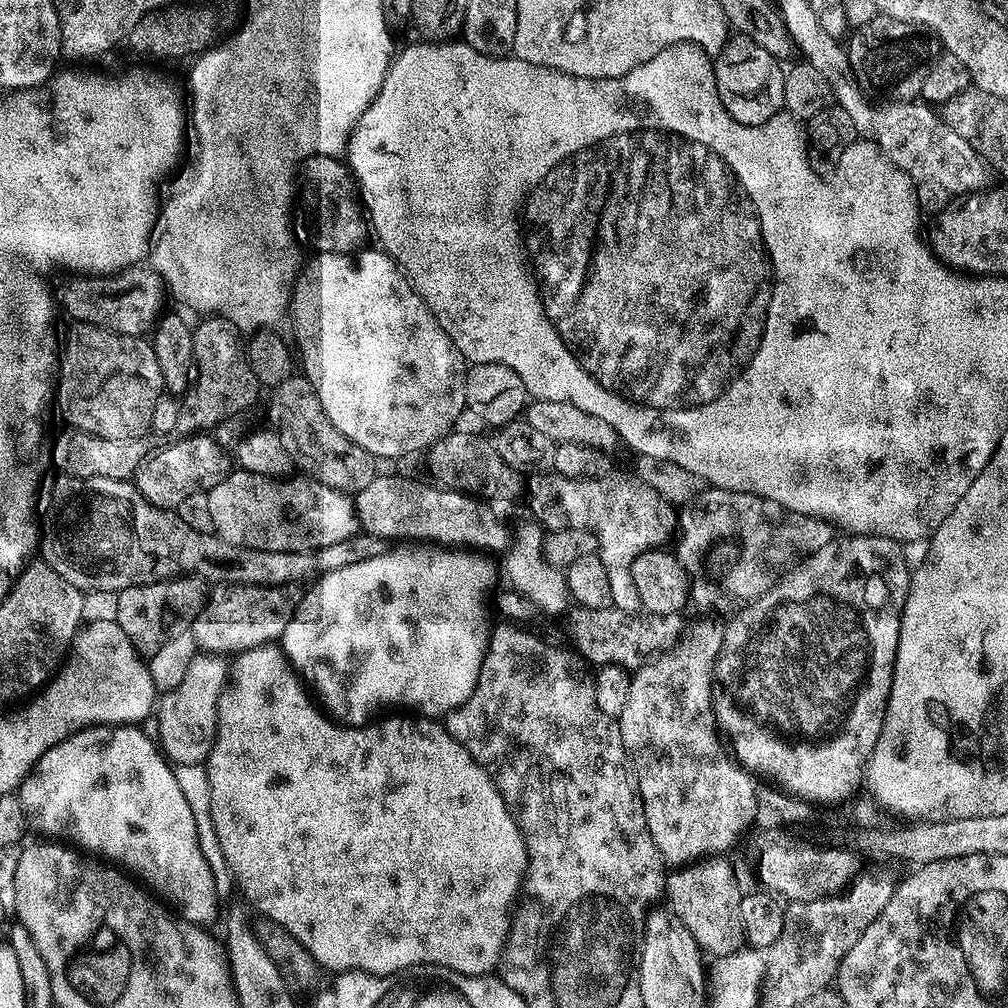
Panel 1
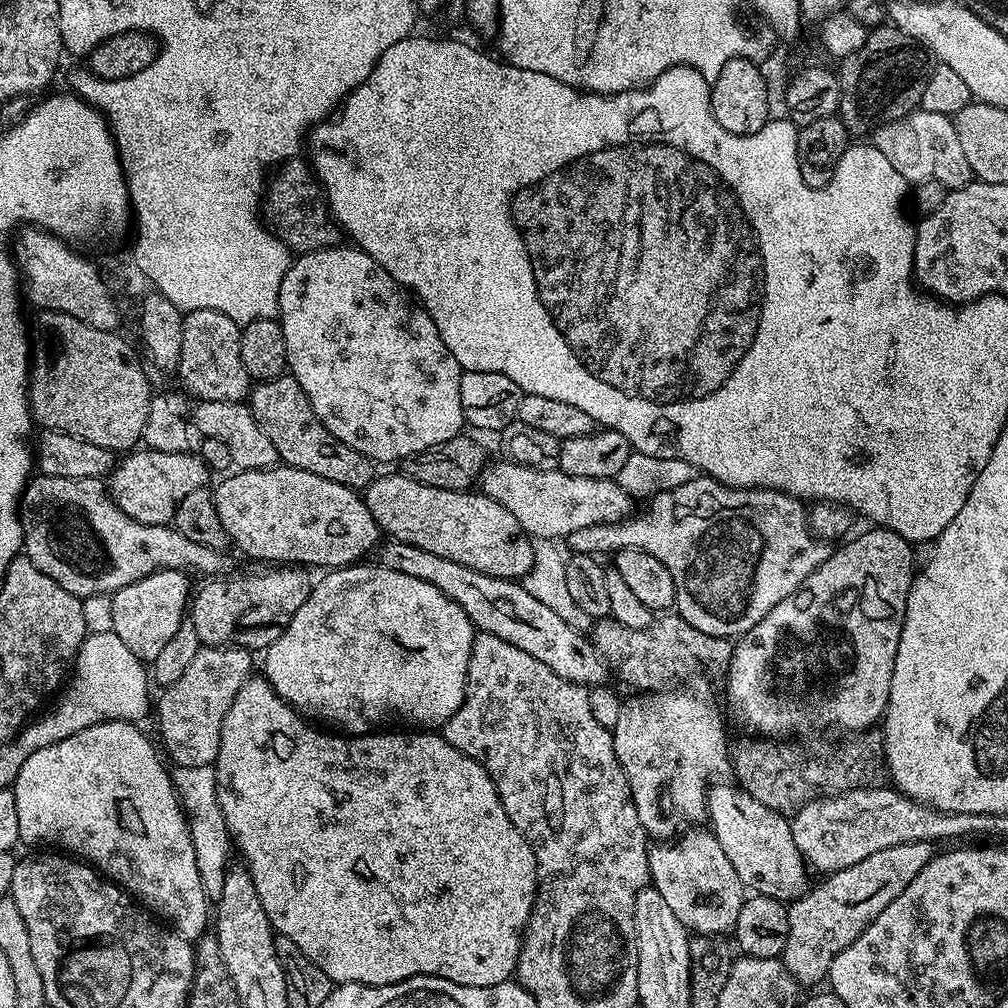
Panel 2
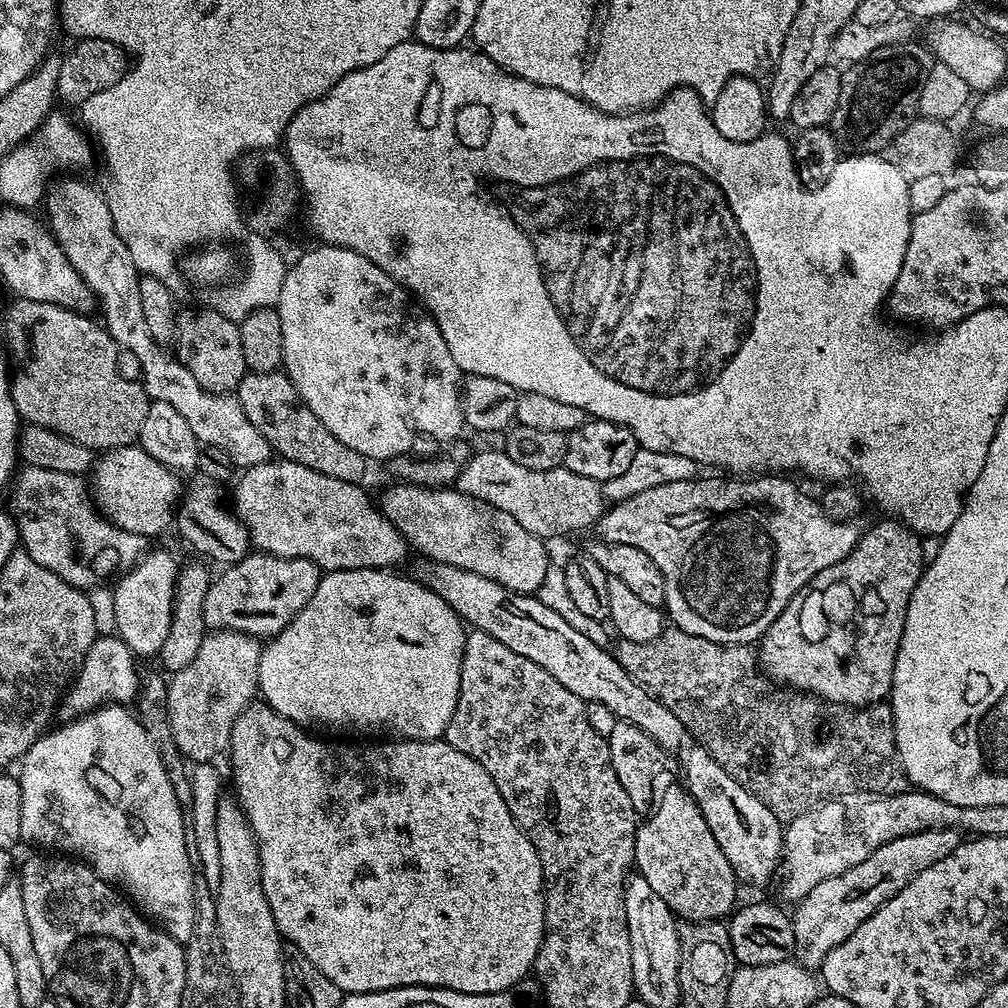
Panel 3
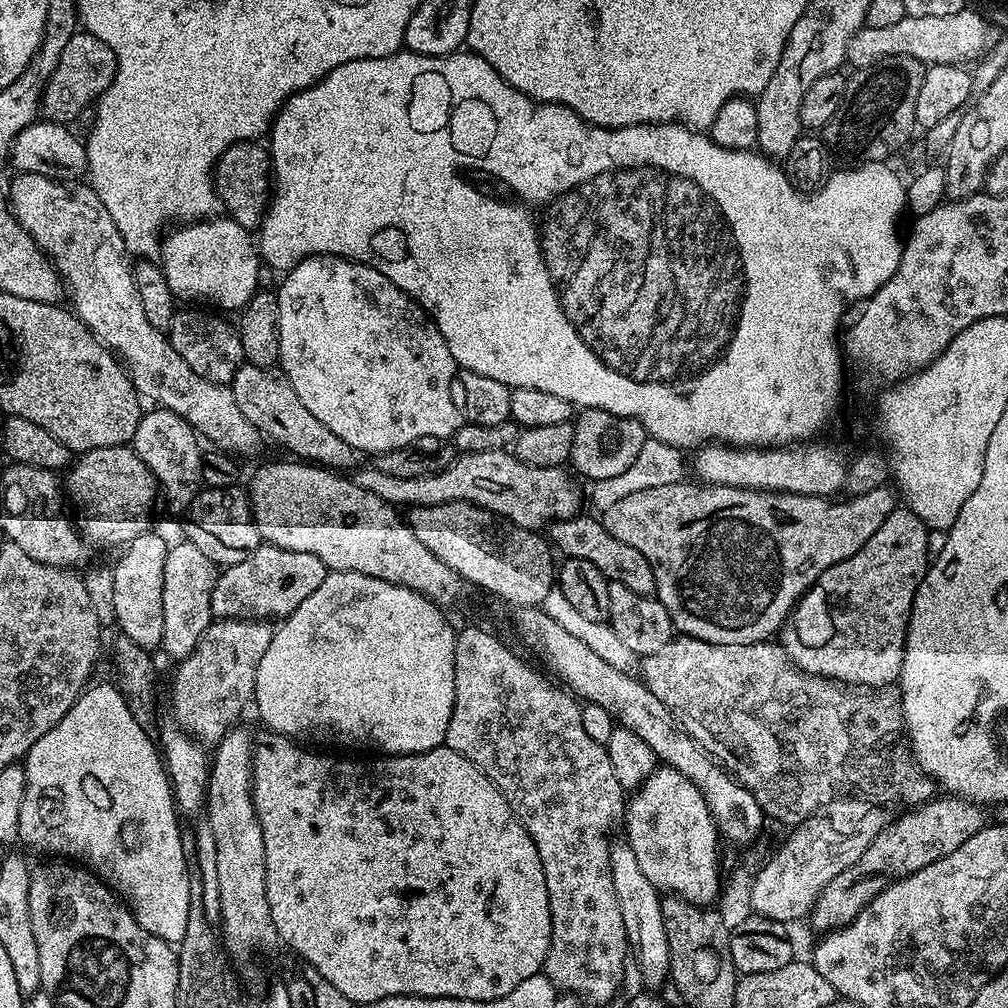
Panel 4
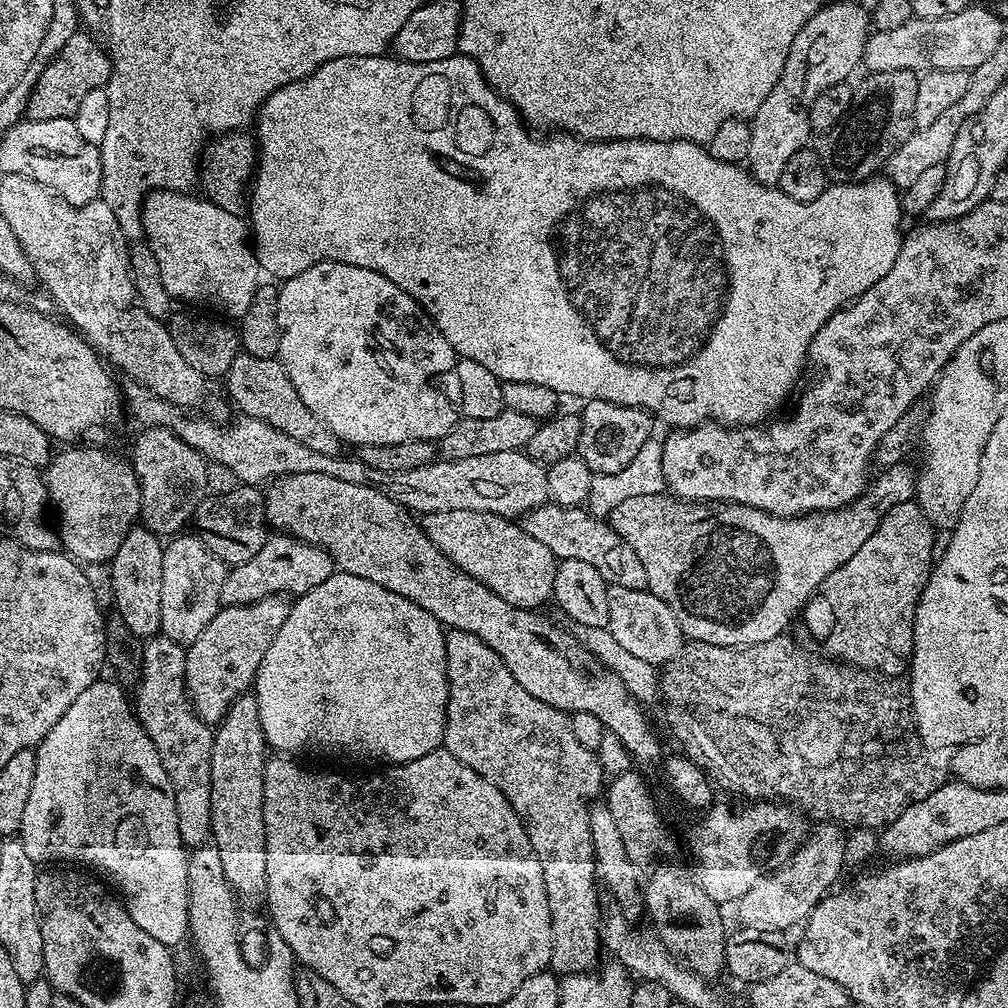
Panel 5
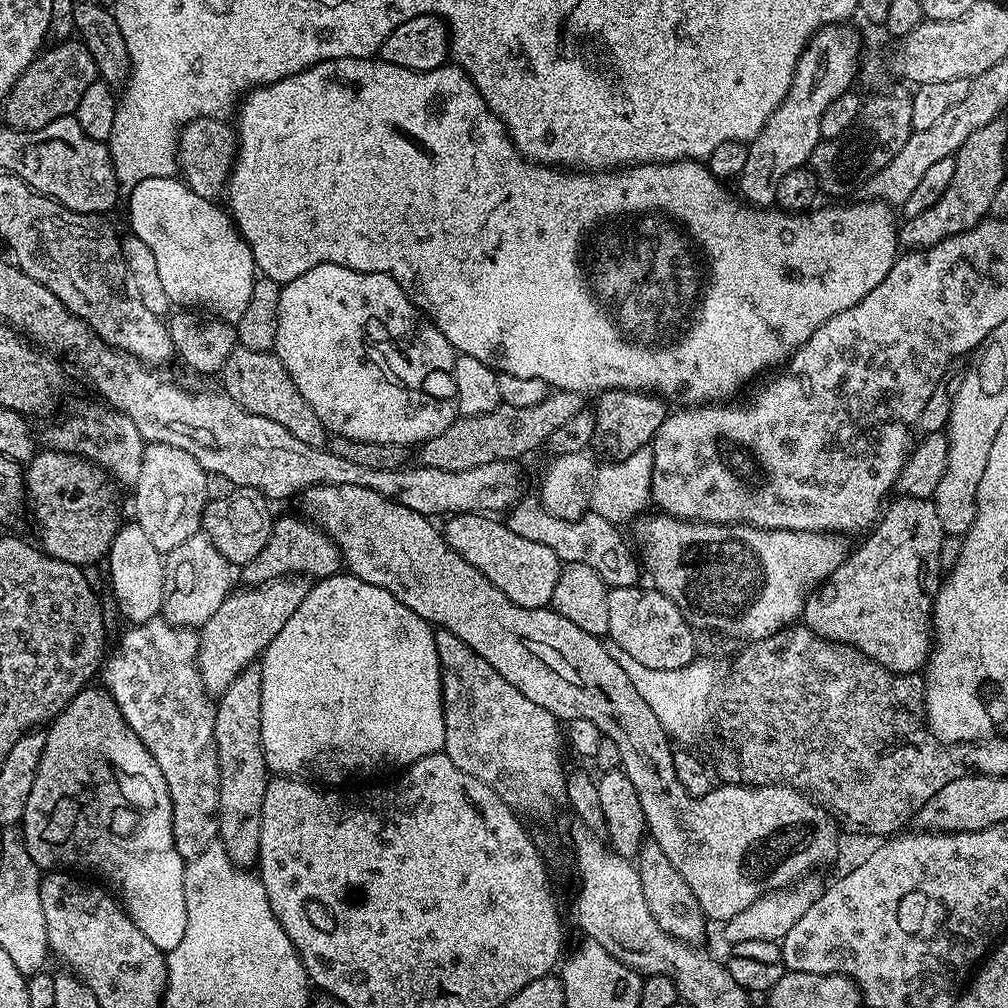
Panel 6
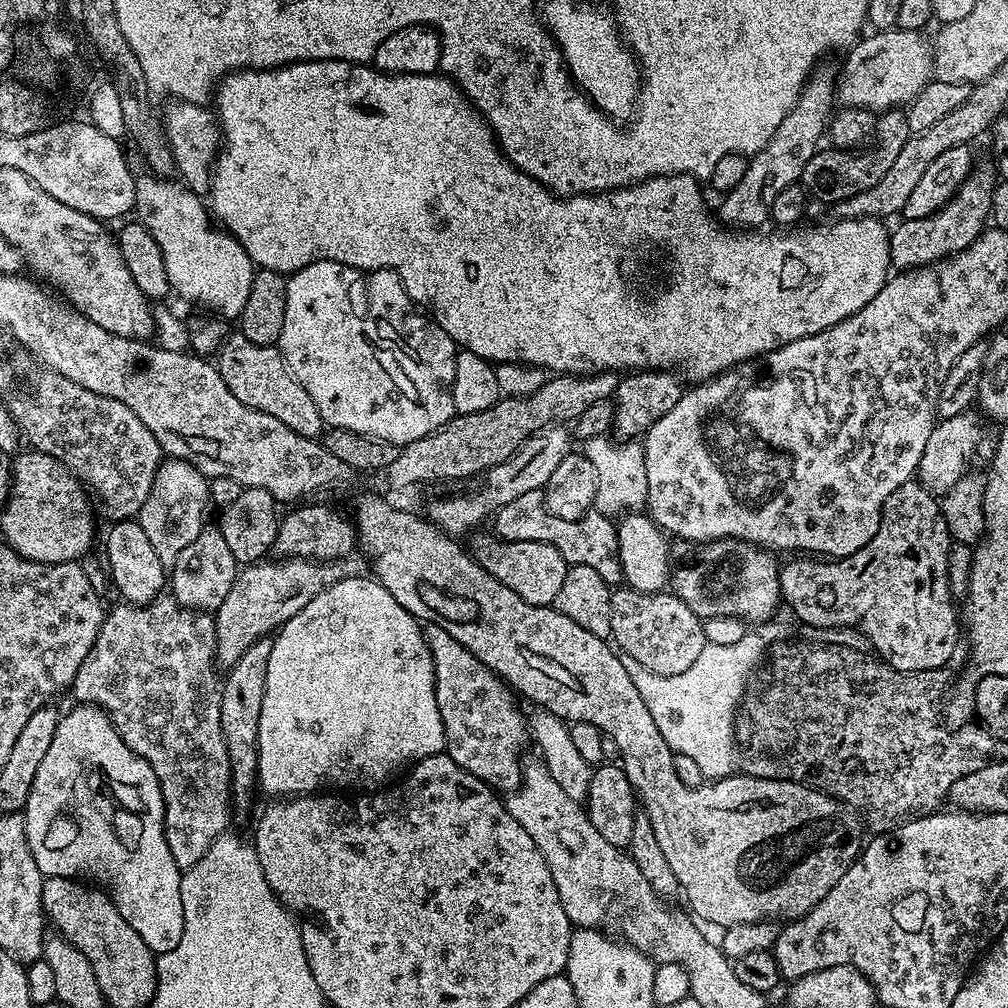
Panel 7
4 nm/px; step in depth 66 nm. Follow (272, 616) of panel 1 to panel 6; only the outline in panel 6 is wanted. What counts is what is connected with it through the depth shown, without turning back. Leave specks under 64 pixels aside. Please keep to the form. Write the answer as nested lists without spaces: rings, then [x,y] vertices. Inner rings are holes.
[[[277,515],[273,519],[272,536],[266,546],[262,546],[262,554],[239,569],[239,579],[241,576],[245,585],[265,584],[271,580],[292,578],[297,574],[313,581],[325,580],[341,571],[342,557],[338,545],[321,528],[296,516]]]

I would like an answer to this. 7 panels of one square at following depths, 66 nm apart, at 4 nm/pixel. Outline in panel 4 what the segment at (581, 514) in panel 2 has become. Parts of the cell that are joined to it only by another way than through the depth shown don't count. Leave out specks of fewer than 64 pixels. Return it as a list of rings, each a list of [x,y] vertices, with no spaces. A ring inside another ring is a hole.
[[[501,450],[498,452],[470,452],[460,454],[453,459],[448,467],[440,472],[432,472],[429,476],[418,478],[394,478],[394,474],[382,474],[375,466],[357,467],[351,473],[350,478],[358,486],[370,490],[370,494],[378,494],[386,503],[393,506],[408,504],[412,508],[428,506],[430,504],[445,504],[446,502],[462,502],[477,504],[480,508],[490,510],[498,514],[504,520],[517,524],[523,528],[533,530],[543,529],[552,523],[553,520],[569,520],[581,511],[580,492],[576,484],[564,473],[563,467],[559,468],[531,468],[526,462],[522,462],[511,451]]]

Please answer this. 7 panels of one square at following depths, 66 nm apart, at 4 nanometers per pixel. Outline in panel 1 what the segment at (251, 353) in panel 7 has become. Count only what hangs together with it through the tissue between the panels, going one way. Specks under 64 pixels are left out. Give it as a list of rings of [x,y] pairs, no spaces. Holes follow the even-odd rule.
[[[303,374],[289,376],[271,389],[270,396],[267,423],[271,431],[280,435],[282,446],[286,446],[286,454],[290,454],[293,465],[301,468],[305,477],[349,494],[366,490],[366,486],[374,482],[378,475],[377,457],[362,450],[362,446],[354,446],[354,442],[350,442],[350,438],[346,438],[346,434],[342,434],[330,418],[326,418],[314,386]]]

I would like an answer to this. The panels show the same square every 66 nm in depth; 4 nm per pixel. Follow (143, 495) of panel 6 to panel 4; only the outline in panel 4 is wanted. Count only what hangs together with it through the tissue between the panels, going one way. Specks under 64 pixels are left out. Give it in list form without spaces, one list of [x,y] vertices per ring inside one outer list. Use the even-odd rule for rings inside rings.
[[[159,406],[145,411],[138,422],[138,430],[134,430],[131,442],[132,451],[146,462],[146,466],[154,474],[159,495],[168,503],[168,508],[176,514],[183,513],[190,506],[193,498],[200,493],[204,483],[202,476],[202,460],[204,452],[201,437],[191,428],[183,416]]]

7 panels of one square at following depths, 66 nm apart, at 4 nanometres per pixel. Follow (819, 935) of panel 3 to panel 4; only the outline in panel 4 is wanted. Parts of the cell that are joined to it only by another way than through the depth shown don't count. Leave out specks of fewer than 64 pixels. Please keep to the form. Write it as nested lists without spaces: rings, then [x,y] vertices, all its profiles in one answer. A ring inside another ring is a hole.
[[[940,794],[913,807],[905,816],[893,819],[870,842],[866,854],[854,862],[838,878],[831,880],[816,900],[810,913],[810,921],[817,928],[817,933],[827,934],[837,926],[851,924],[854,917],[872,901],[882,889],[896,880],[904,880],[910,874],[954,854],[962,842],[970,842],[974,834],[986,827],[985,809],[973,800],[963,800],[960,796]],[[940,796],[940,797],[939,797]]]

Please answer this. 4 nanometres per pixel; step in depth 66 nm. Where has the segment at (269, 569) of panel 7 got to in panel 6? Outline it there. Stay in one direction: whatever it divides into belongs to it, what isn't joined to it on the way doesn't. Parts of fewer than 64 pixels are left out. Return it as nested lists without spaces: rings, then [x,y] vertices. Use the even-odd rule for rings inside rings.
[[[285,578],[282,580],[271,580],[265,584],[253,584],[241,587],[228,593],[228,597],[218,606],[218,611],[209,618],[199,629],[200,649],[198,650],[198,670],[202,674],[204,688],[209,696],[218,698],[232,682],[246,670],[246,666],[257,663],[263,657],[264,652],[270,646],[274,638],[278,638],[278,630],[290,622],[290,614],[302,606],[306,598],[310,584],[304,578]]]

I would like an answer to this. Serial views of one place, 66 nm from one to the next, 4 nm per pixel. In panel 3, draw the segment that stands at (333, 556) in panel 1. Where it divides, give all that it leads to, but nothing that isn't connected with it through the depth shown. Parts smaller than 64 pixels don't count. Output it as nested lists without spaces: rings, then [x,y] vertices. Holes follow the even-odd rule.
[[[24,466],[11,481],[11,492],[7,507],[12,521],[16,523],[16,534],[22,550],[30,554],[38,566],[46,566],[50,574],[58,574],[58,578],[62,578],[62,582],[70,582],[70,586],[85,590],[99,588],[107,581],[104,580],[107,576],[116,578],[129,572],[146,555],[145,537],[122,530],[100,515],[84,476],[62,474],[62,470],[42,470],[42,466]]]

